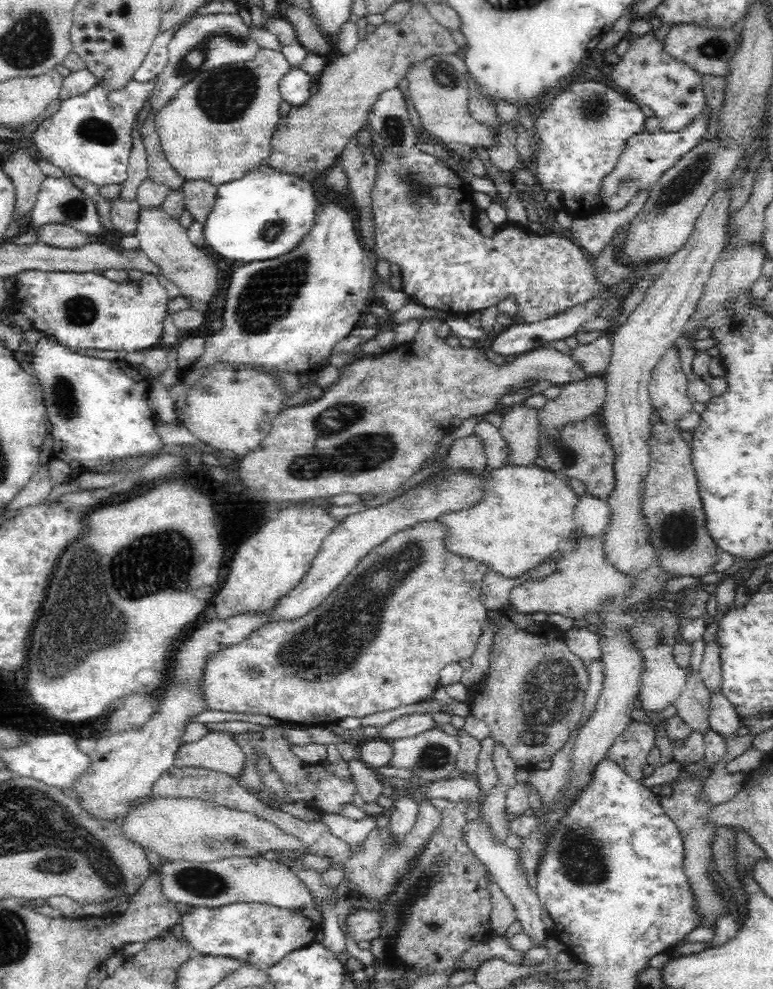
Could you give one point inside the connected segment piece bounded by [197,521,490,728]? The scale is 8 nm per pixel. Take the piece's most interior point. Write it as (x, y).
(317, 669)

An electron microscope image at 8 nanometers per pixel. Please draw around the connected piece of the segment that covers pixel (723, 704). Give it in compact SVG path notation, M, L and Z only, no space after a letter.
M716 693L710 699L709 726L713 732L721 734L725 740L737 736L737 731L742 727L736 714L734 705L722 693Z

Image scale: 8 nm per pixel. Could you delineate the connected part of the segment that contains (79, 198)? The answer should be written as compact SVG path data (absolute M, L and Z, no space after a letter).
M48 177L41 183L37 194L34 208L31 210L32 226L41 226L47 224L63 224L74 228L74 230L86 233L86 235L98 238L104 229L97 212L96 205L90 196L82 193L68 177L62 178Z

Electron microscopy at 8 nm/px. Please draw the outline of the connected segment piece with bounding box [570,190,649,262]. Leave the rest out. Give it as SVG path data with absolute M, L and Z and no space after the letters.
M642 190L625 209L619 210L617 214L598 213L590 217L574 219L570 229L572 242L576 244L576 240L578 240L578 246L582 250L586 250L589 262L596 262L604 249L610 245L618 226L624 225L626 221L631 221L648 199L647 192Z

